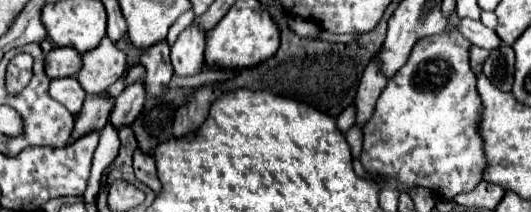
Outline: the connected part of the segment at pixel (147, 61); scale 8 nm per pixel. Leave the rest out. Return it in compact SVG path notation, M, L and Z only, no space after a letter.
M166 40L162 44L156 44L154 48L148 48L140 56L140 62L146 68L146 78L144 78L146 92L150 96L160 96L168 88L170 78L174 74L170 64L170 48Z

